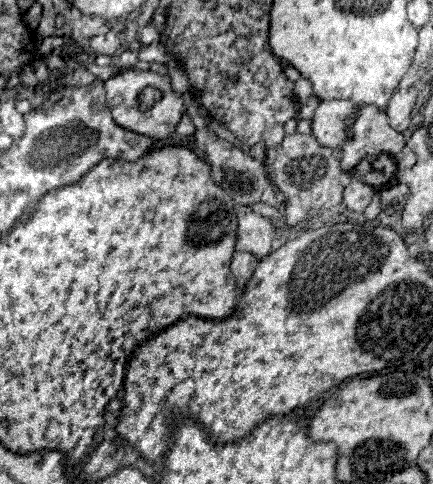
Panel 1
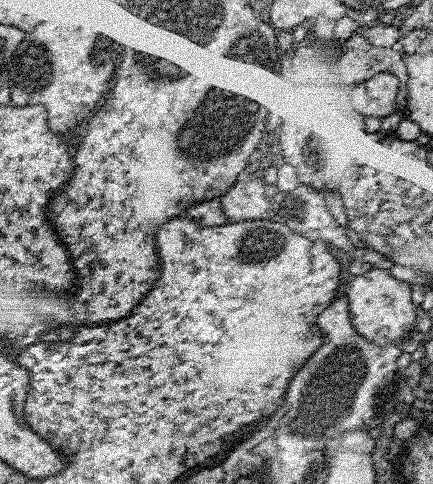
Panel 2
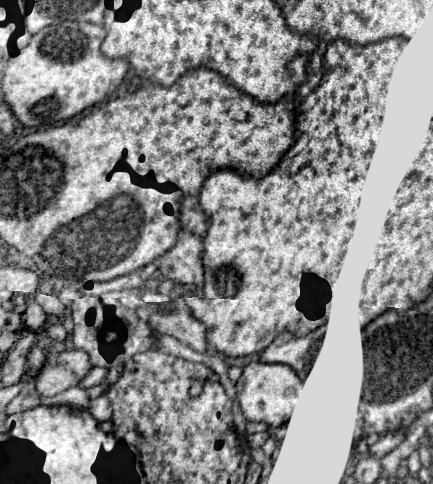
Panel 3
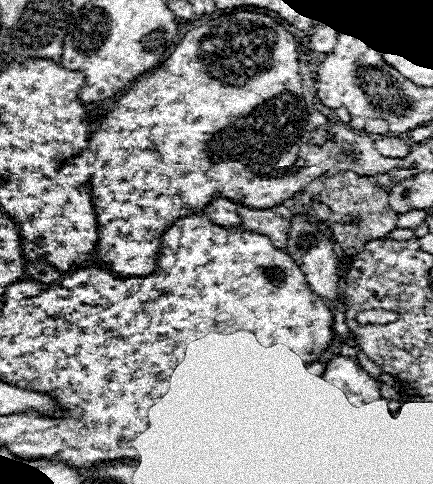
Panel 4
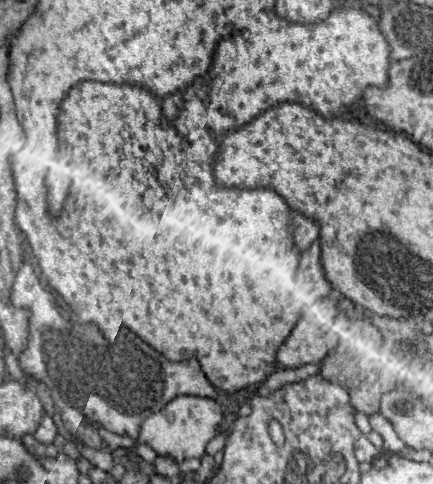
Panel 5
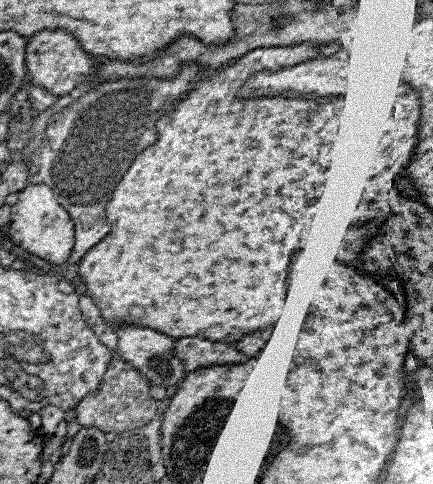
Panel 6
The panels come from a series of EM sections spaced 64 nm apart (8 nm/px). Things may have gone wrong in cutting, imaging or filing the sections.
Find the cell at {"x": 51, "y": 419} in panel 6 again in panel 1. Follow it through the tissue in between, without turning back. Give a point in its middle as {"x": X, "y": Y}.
{"x": 303, "y": 87}

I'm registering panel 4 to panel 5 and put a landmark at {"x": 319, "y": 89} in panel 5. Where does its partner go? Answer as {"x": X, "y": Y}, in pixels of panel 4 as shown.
{"x": 60, "y": 143}

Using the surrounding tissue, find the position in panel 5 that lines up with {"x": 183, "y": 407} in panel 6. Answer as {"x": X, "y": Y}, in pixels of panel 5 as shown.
{"x": 366, "y": 293}

